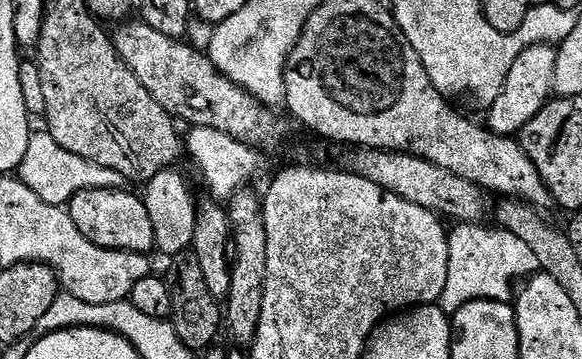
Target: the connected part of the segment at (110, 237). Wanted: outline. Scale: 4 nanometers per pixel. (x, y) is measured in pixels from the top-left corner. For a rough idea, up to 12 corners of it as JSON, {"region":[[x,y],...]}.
{"region":[[86,189],[66,206],[97,247],[150,254],[138,192]]}

